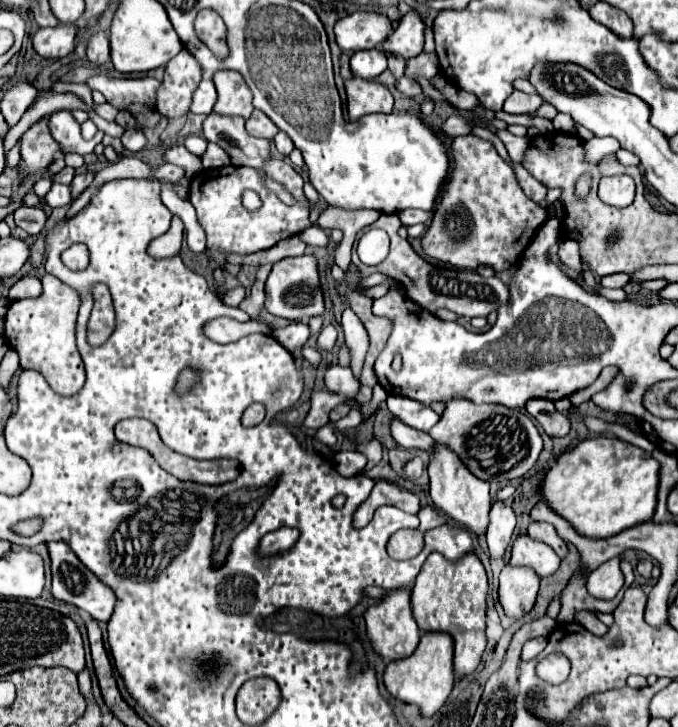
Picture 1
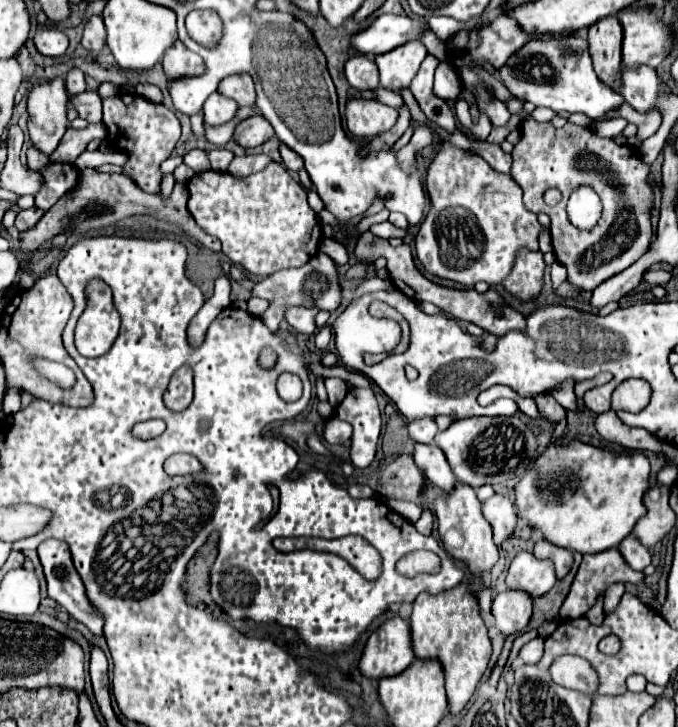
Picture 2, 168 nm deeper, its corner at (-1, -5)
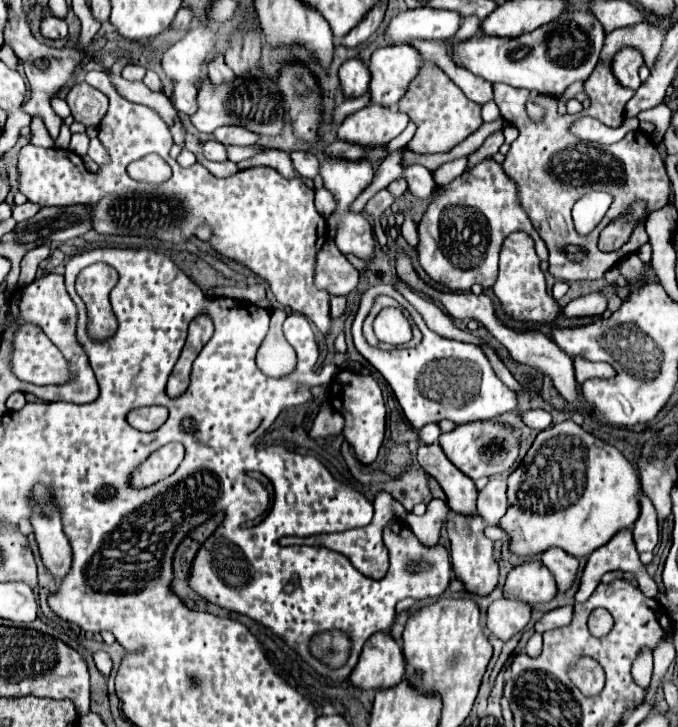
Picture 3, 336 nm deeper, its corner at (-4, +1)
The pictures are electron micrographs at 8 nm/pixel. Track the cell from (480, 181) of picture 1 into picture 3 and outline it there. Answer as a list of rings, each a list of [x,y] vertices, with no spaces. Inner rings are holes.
[[[484,158],[480,164],[466,170],[462,176],[454,178],[450,184],[440,186],[438,196],[432,198],[428,210],[424,212],[420,224],[418,224],[418,260],[420,266],[426,270],[426,274],[444,284],[450,290],[470,290],[472,284],[482,284],[484,288],[494,286],[498,276],[498,254],[502,248],[502,242],[512,232],[528,232],[532,234],[536,242],[536,252],[540,260],[548,260],[548,248],[544,240],[538,236],[536,228],[528,220],[528,214],[524,212],[520,204],[520,192],[514,180],[508,180],[502,164],[498,164],[492,158]]]

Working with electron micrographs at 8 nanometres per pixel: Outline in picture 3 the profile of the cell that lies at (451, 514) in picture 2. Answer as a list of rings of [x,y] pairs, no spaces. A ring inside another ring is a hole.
[[[456,514],[456,516],[448,516],[448,522],[446,522],[446,530],[450,536],[452,570],[456,578],[464,582],[468,592],[474,592],[480,596],[492,592],[494,586],[498,584],[498,564],[494,558],[494,542],[484,536],[484,528],[486,524],[478,514],[474,516]]]

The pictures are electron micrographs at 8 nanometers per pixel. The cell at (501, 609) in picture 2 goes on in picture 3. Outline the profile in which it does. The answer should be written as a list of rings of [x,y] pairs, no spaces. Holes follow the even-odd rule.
[[[500,598],[488,606],[488,630],[502,638],[504,642],[512,638],[516,632],[522,632],[530,622],[530,610],[526,602]]]

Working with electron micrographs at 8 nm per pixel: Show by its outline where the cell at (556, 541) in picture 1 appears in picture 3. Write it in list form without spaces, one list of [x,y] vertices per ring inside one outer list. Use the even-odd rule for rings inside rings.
[[[548,548],[540,554],[540,560],[544,562],[544,566],[548,566],[548,570],[552,570],[558,590],[568,590],[576,578],[578,572],[578,558],[564,552],[562,548]]]

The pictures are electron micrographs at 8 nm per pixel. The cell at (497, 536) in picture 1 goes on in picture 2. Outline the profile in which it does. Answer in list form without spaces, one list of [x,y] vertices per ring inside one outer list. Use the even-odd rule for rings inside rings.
[[[493,494],[491,498],[481,502],[481,510],[483,510],[483,516],[487,518],[487,522],[493,528],[495,544],[503,544],[517,524],[513,500],[505,494]]]

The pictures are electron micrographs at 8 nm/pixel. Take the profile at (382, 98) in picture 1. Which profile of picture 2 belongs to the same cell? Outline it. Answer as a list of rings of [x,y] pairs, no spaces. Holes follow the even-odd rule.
[[[355,98],[347,102],[347,108],[345,108],[347,130],[353,138],[361,138],[361,140],[369,140],[381,132],[391,130],[397,118],[399,118],[399,112],[395,108],[379,104],[375,100]]]

